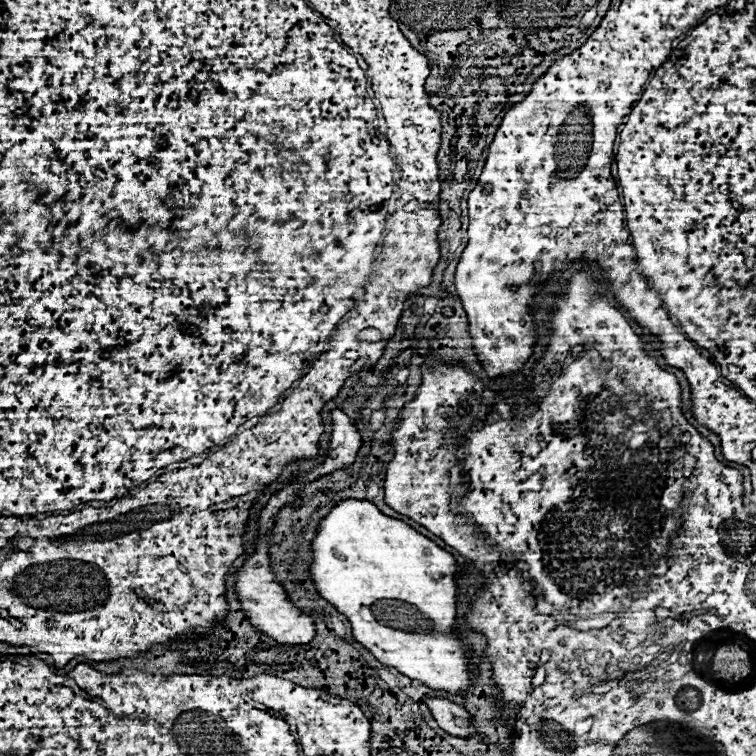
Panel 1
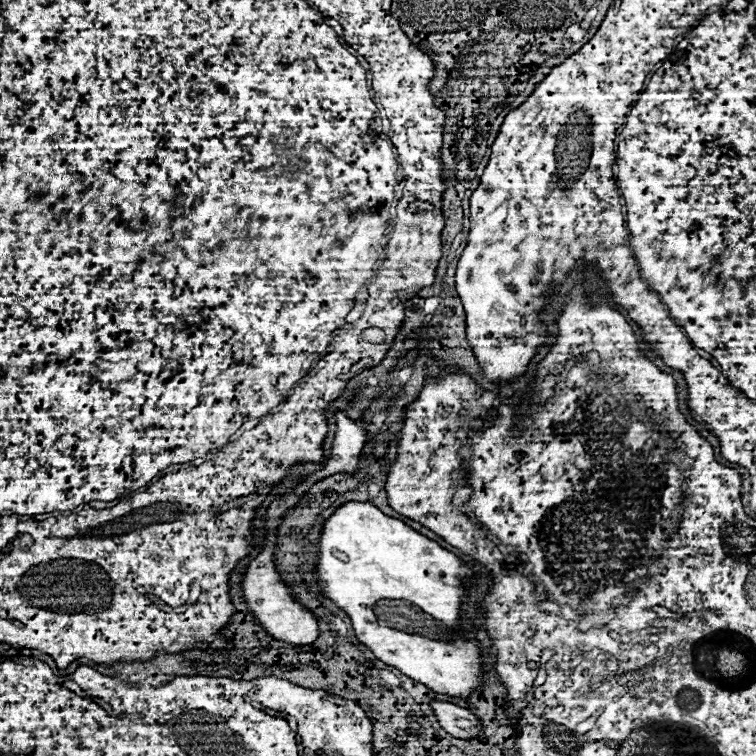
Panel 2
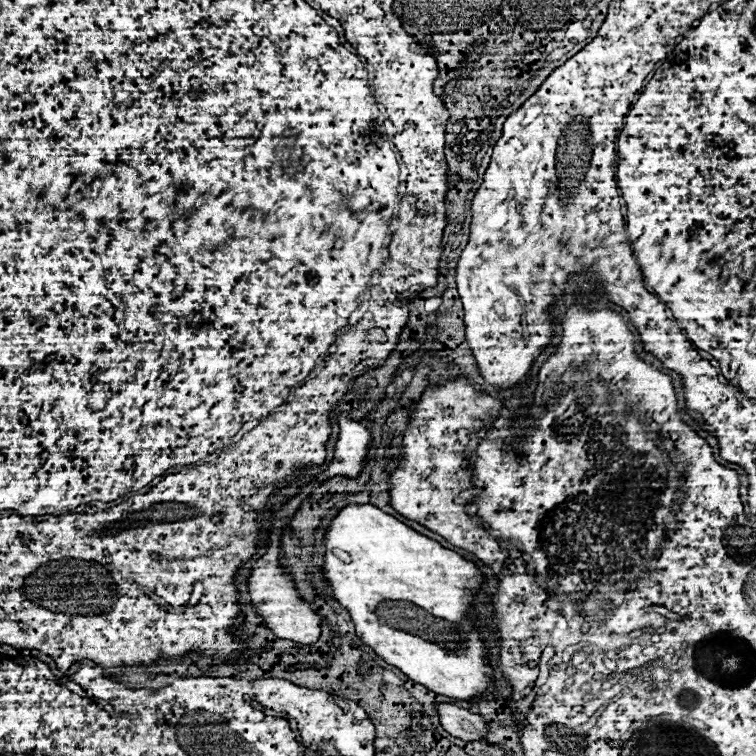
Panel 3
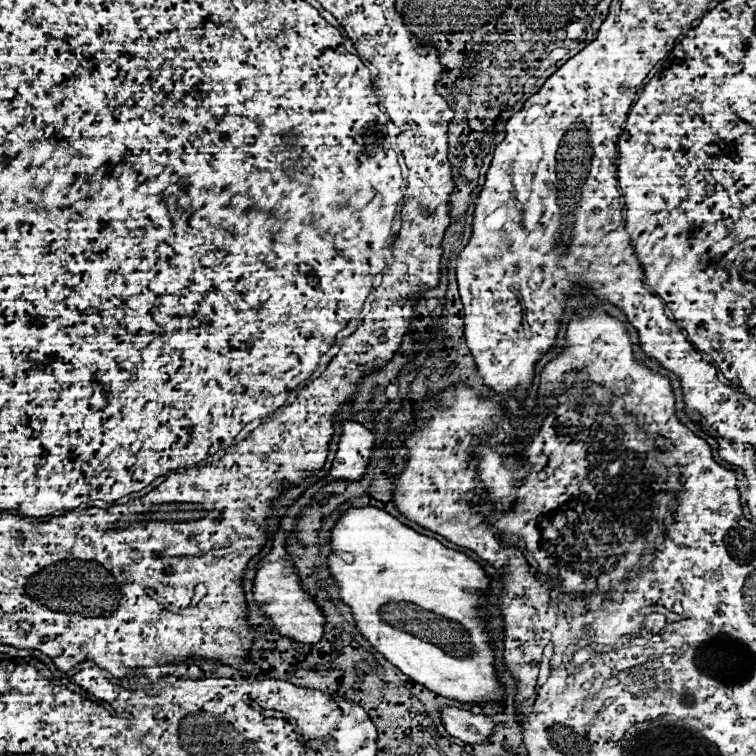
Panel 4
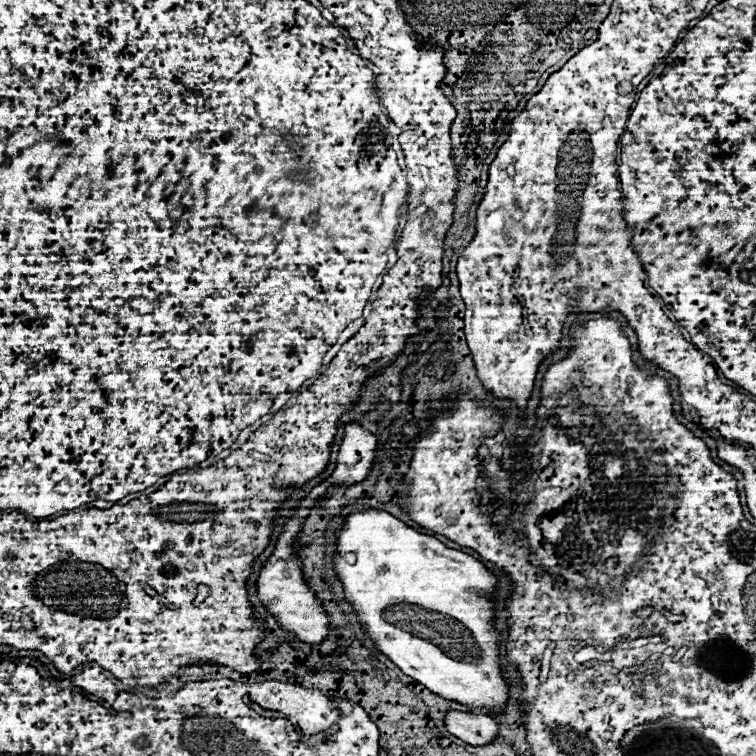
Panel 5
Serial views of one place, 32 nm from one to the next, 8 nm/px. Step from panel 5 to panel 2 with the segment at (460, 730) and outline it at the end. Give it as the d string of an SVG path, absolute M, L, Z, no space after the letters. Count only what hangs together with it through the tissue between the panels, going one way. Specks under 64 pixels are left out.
M436 700L430 706L434 708L440 726L454 738L474 740L482 734L482 724L478 716L474 716L470 710L450 704L450 702L436 702Z

